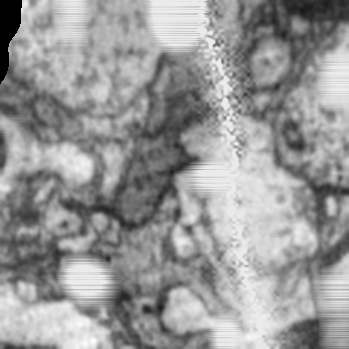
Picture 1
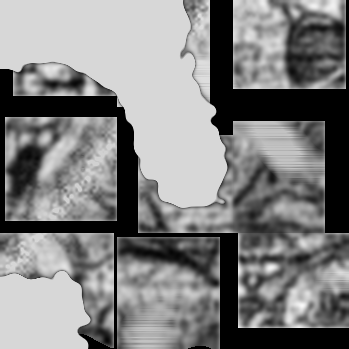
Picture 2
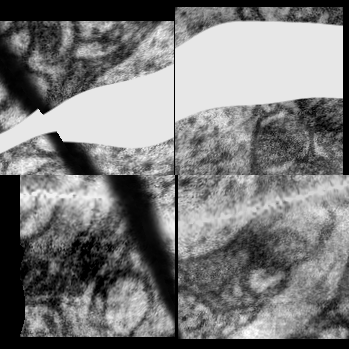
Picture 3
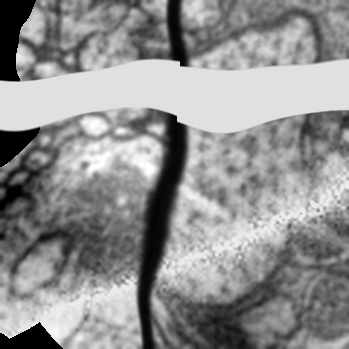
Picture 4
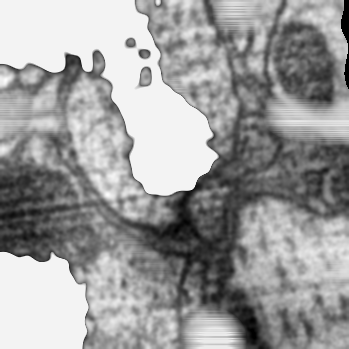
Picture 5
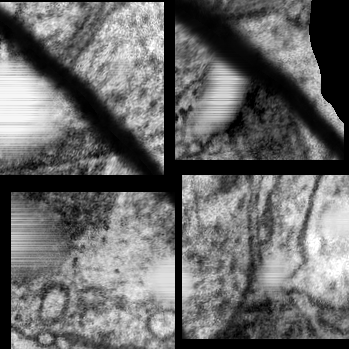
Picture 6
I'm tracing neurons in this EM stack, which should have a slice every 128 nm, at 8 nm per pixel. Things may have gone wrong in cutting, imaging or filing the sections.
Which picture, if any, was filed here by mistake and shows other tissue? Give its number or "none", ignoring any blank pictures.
1

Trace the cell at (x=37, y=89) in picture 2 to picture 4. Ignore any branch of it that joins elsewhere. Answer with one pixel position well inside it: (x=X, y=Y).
(x=47, y=71)

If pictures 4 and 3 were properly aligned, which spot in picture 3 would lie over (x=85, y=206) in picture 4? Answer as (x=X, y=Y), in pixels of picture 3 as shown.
(x=97, y=184)

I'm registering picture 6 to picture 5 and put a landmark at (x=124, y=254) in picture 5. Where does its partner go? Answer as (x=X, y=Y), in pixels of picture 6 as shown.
(x=170, y=238)

